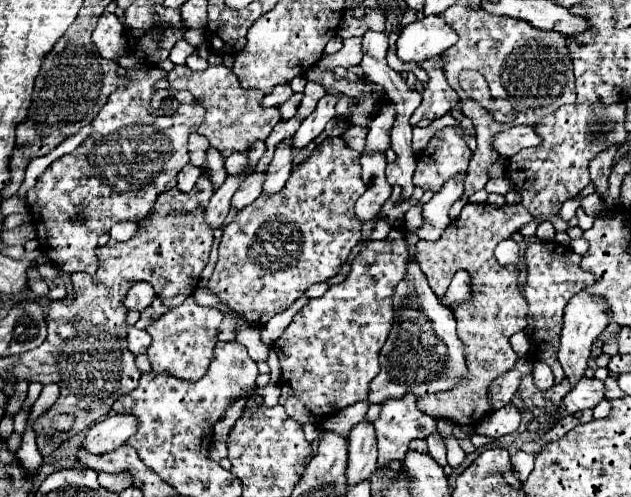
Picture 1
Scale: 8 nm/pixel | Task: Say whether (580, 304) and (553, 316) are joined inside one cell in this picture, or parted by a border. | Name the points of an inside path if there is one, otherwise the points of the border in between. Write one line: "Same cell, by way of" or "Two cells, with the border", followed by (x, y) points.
Two cells, with the border (565, 378), (565, 372), (558, 360), (560, 336), (564, 323), (564, 310), (571, 297), (587, 290)

